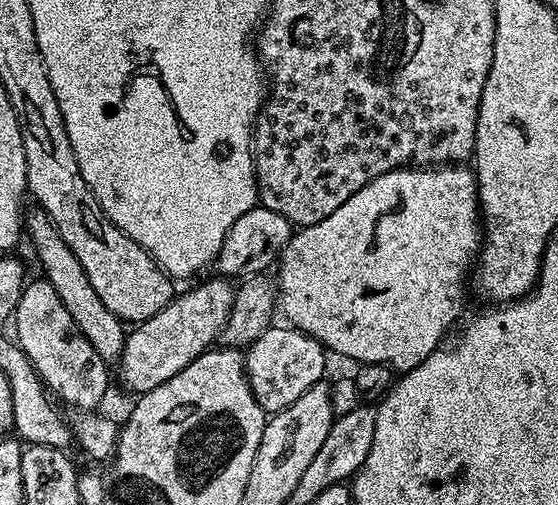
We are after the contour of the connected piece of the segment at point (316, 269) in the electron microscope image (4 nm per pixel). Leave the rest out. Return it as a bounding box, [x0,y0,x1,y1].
[276,164,483,371]

